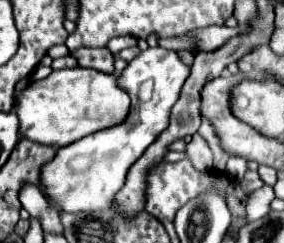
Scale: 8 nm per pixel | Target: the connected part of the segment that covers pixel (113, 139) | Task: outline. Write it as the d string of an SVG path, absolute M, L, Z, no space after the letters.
M149 47L135 57L119 75L119 85L131 97L131 111L125 123L111 129L87 135L75 143L59 147L55 157L41 167L39 183L43 193L63 213L97 213L105 211L125 185L129 167L143 155L155 137L167 127L171 105L175 105L179 91L189 77L189 65L181 61L175 51Z

